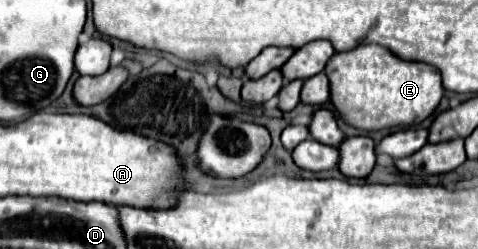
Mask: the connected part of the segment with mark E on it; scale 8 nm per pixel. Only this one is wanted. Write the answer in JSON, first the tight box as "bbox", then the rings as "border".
{"bbox":[325,44,443,130],"border":[[[379,44],[333,54],[325,74],[331,84],[331,102],[347,124],[361,130],[417,126],[435,112],[443,98],[441,72],[435,66],[403,60]]]}

